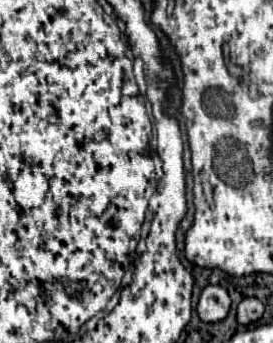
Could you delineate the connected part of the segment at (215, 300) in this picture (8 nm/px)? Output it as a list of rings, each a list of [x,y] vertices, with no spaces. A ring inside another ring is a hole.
[[[211,284],[199,296],[197,314],[203,322],[221,322],[221,320],[225,320],[229,306],[231,306],[231,298],[229,298],[227,290]]]

